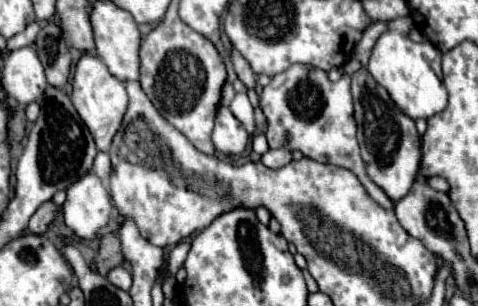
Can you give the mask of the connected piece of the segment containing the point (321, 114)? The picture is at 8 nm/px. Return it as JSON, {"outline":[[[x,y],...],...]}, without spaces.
{"outline":[[[293,65],[285,73],[279,73],[263,87],[259,97],[259,107],[267,119],[267,143],[269,147],[285,147],[289,151],[297,149],[305,157],[319,163],[331,163],[335,167],[349,169],[357,175],[371,199],[381,207],[391,209],[389,197],[377,189],[377,185],[367,177],[365,163],[361,161],[359,143],[355,137],[357,123],[353,117],[353,99],[351,99],[351,77],[343,75],[337,83],[327,79],[327,73],[311,65]]]}

